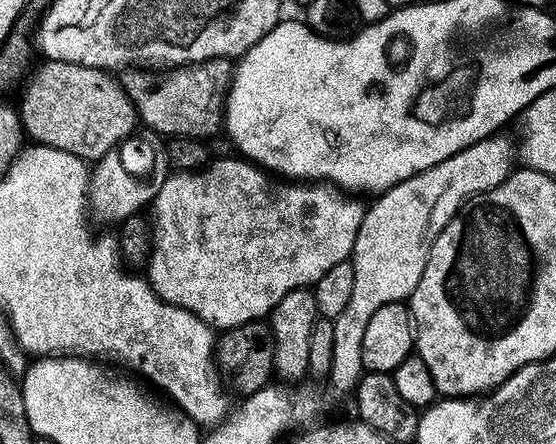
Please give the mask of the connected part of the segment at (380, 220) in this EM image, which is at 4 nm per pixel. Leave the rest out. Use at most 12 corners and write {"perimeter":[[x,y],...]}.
{"perimeter":[[493,134],[384,191],[354,240],[328,378],[355,391],[362,335],[411,299],[434,240],[514,169]]}

